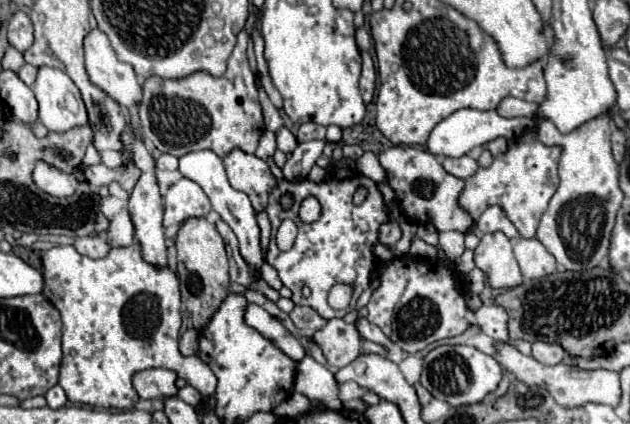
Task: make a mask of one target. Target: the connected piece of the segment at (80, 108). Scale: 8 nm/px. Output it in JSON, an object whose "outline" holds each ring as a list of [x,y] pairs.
{"outline":[[[39,67],[33,93],[39,103],[39,119],[49,131],[63,133],[79,125],[89,125],[79,89],[61,69]]]}

